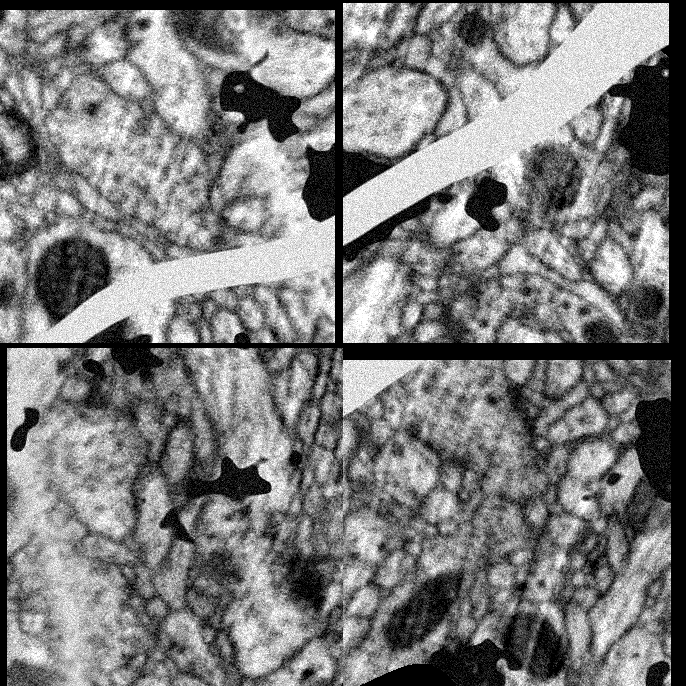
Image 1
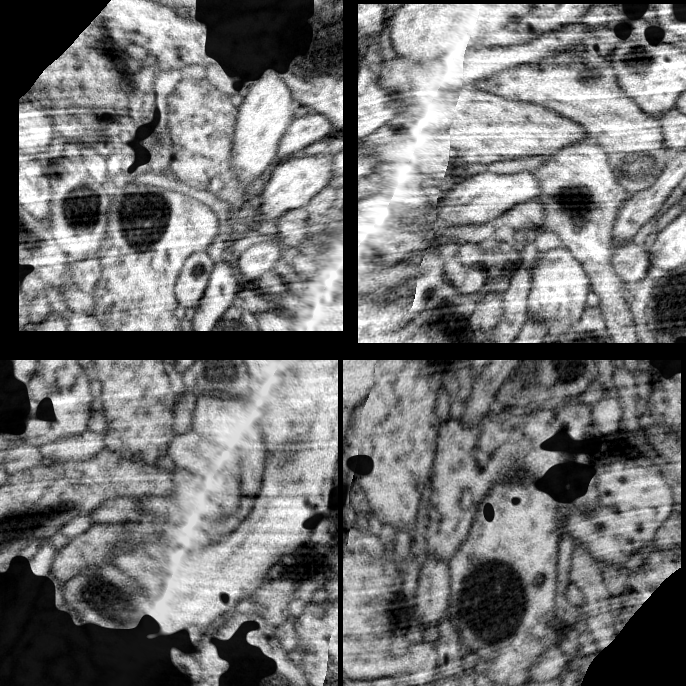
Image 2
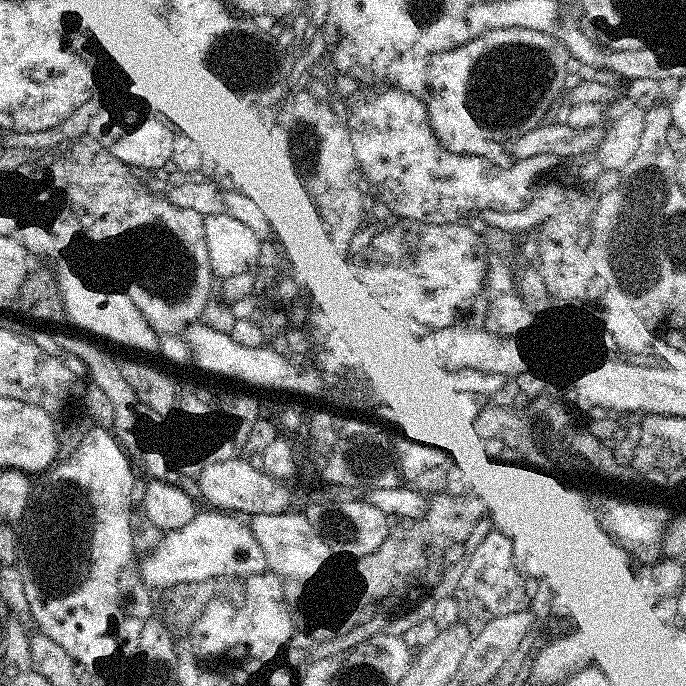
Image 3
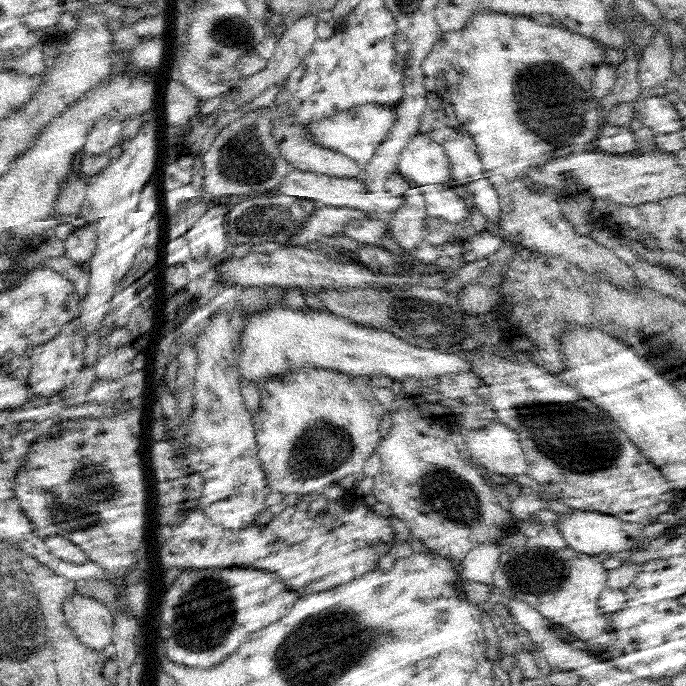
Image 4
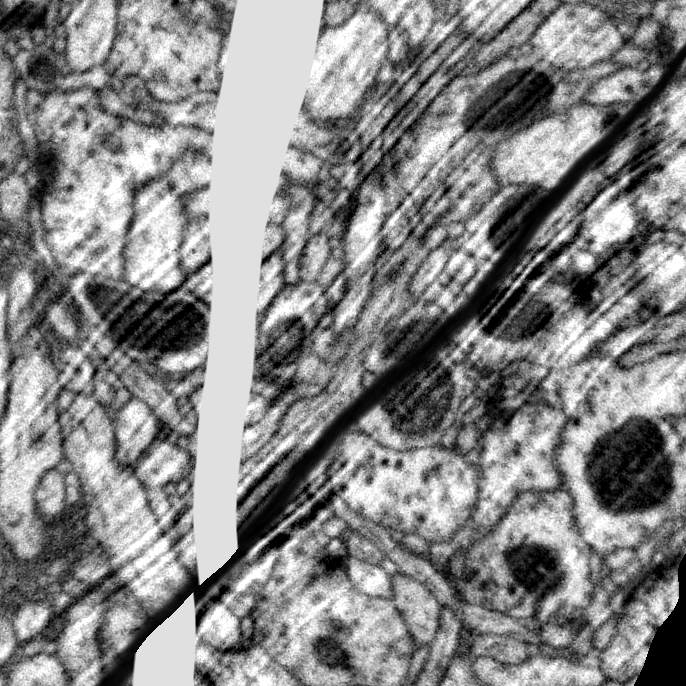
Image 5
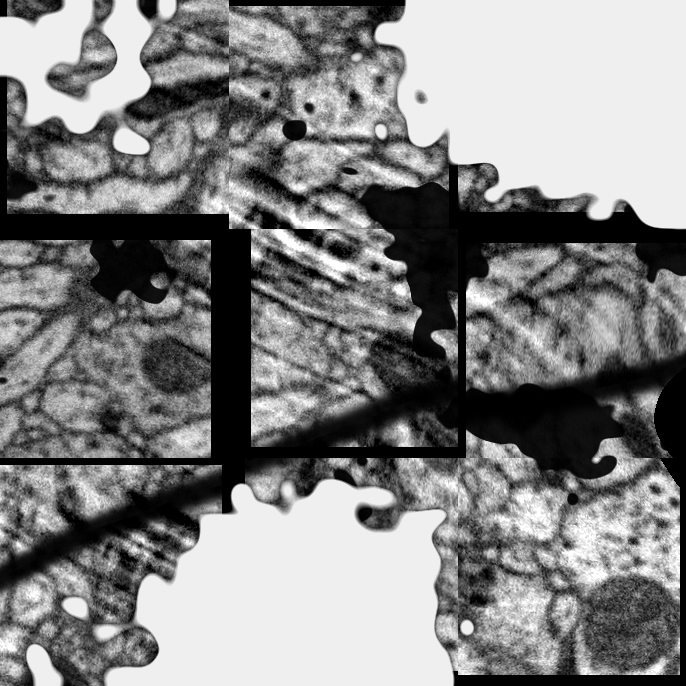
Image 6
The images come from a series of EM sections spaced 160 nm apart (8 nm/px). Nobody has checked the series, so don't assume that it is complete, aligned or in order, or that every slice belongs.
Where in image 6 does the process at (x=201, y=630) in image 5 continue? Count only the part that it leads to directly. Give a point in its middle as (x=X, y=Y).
(x=2, y=424)

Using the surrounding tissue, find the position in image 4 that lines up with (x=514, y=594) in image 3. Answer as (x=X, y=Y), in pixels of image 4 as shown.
(x=125, y=147)

